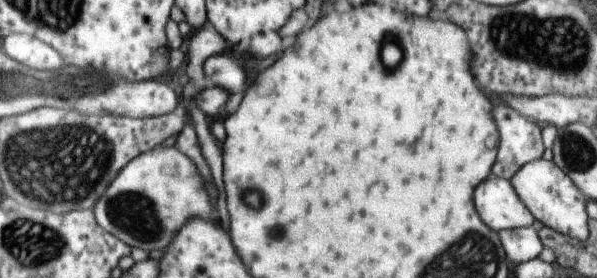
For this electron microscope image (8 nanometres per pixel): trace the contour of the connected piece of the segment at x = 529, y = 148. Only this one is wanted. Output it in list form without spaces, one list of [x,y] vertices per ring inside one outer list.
[[[493,101],[492,114],[497,123],[501,145],[494,161],[494,176],[509,181],[522,165],[538,160],[542,154],[540,128],[512,107]]]

